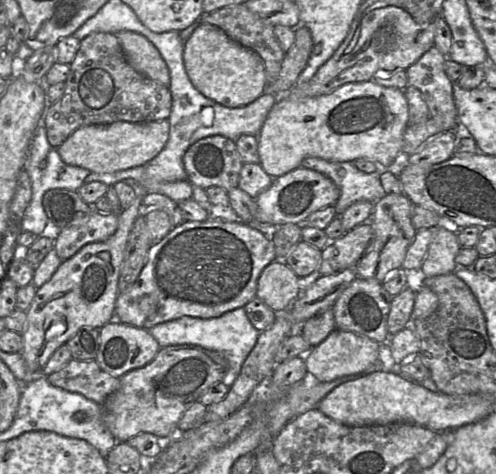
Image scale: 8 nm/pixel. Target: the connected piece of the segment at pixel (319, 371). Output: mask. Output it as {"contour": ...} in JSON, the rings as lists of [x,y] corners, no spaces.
{"contour":[[[335,329],[304,356],[307,372],[319,382],[360,375],[379,359],[379,346],[379,343],[364,335]]]}

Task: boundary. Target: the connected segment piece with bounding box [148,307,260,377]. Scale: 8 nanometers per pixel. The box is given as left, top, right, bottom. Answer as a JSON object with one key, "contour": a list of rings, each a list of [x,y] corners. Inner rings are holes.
{"contour":[[[243,307],[226,312],[216,318],[183,316],[155,325],[149,333],[160,348],[168,346],[194,346],[221,353],[228,362],[230,377],[236,376],[247,356],[255,346],[260,332],[252,325]]]}

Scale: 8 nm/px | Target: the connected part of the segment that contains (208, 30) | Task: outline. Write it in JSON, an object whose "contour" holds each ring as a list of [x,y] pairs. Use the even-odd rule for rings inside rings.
{"contour":[[[200,24],[184,46],[184,67],[192,85],[206,98],[227,108],[246,106],[266,90],[264,64],[260,56],[232,41],[222,30]]]}

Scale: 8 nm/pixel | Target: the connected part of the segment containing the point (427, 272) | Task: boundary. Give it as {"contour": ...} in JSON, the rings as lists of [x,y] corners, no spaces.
{"contour":[[[436,227],[420,270],[426,278],[454,273],[460,248],[456,232]]]}

